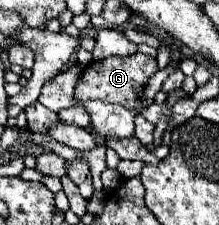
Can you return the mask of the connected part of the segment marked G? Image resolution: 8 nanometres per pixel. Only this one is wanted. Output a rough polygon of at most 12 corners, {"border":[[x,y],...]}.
{"border":[[145,54],[91,62],[75,86],[81,102],[135,110],[157,60]]}

